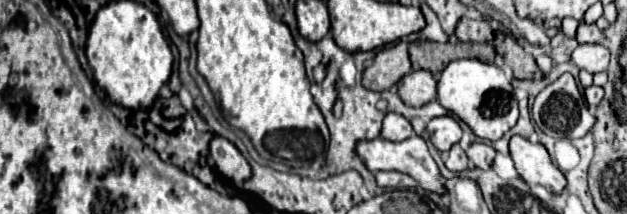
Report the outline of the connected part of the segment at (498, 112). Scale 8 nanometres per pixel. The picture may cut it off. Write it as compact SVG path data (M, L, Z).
M470 58L450 62L438 80L438 102L484 140L500 140L518 122L518 102L512 96L512 82L496 64Z

